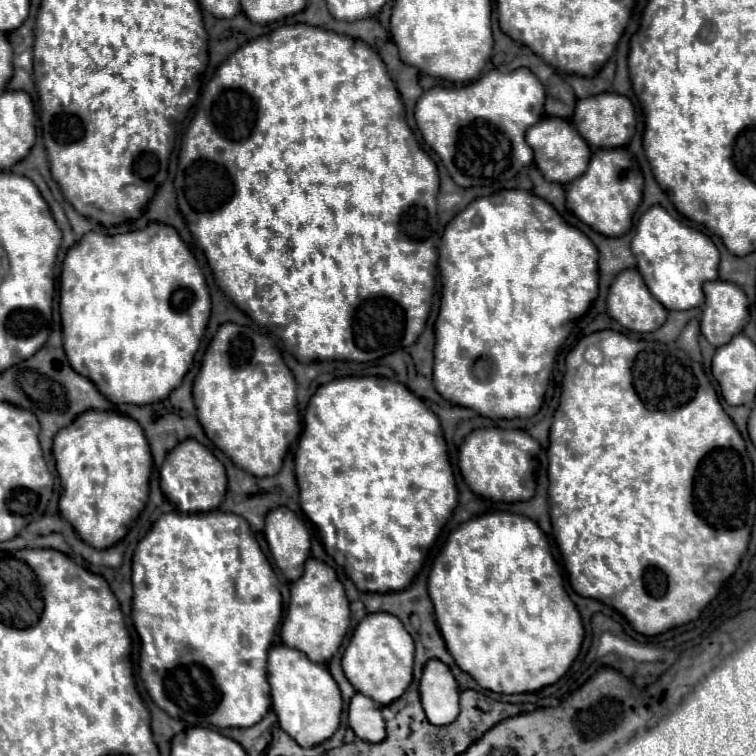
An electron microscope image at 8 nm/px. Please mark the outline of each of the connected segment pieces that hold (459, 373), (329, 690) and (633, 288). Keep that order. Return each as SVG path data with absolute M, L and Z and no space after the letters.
M500 190L492 196L476 198L472 204L468 204L462 212L458 212L444 228L442 244L438 248L438 268L442 278L442 296L440 296L440 312L438 320L434 324L436 330L436 344L434 344L434 386L438 394L458 406L472 408L478 414L486 418L530 418L534 416L542 406L542 396L548 386L548 378L554 366L554 358L558 348L564 344L566 336L572 330L572 324L576 318L580 318L588 306L598 296L598 250L592 244L592 240L582 234L578 228L566 224L562 216L548 204L546 200L538 198L532 192L526 190Z
M280 644L268 652L268 682L272 686L272 706L280 728L288 736L294 736L302 748L312 748L336 732L342 714L342 698L338 684L324 664L314 664L302 652Z
M636 268L622 270L608 292L608 314L628 330L654 332L668 316L668 310L654 300Z

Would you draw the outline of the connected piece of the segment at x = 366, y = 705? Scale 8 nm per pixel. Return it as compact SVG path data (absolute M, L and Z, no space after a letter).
M356 692L350 700L348 722L354 734L366 742L382 742L386 736L380 706L360 692Z

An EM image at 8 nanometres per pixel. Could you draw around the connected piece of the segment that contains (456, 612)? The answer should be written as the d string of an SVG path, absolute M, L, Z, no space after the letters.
M492 512L460 524L434 560L428 576L428 594L454 662L486 690L498 694L536 692L560 680L580 652L584 638L580 614L562 586L562 574L550 554L544 532L528 516Z

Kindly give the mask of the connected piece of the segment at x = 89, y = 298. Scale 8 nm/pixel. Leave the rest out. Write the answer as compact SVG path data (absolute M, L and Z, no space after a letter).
M150 222L142 230L126 232L126 234L100 234L100 232L86 232L78 244L74 244L64 262L62 262L62 276L60 276L60 316L62 316L62 340L64 340L64 352L68 356L70 366L80 374L86 376L90 382L96 384L96 388L114 404L152 404L164 400L174 388L180 386L184 374L188 372L194 354L200 346L200 338L206 330L208 318L210 318L210 294L202 276L202 270L198 268L196 258L188 250L188 246L180 240L178 232L172 226Z

